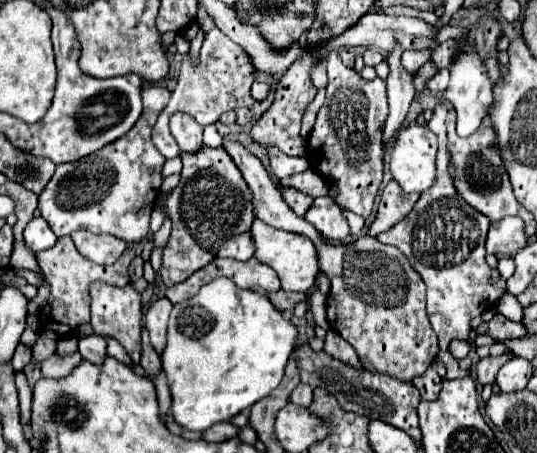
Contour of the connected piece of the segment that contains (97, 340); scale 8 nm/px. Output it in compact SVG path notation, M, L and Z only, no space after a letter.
M96 335L80 337L78 351L84 359L94 361L96 365L100 365L100 361L104 361L104 357L106 357L106 341L102 337L96 337Z

